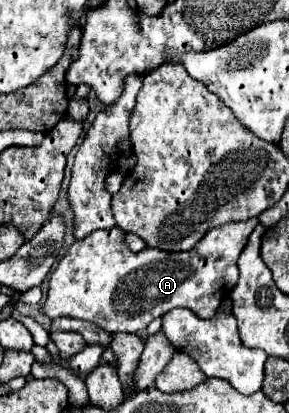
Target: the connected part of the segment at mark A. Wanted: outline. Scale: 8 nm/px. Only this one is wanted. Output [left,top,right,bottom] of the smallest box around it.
[44,218,258,334]

